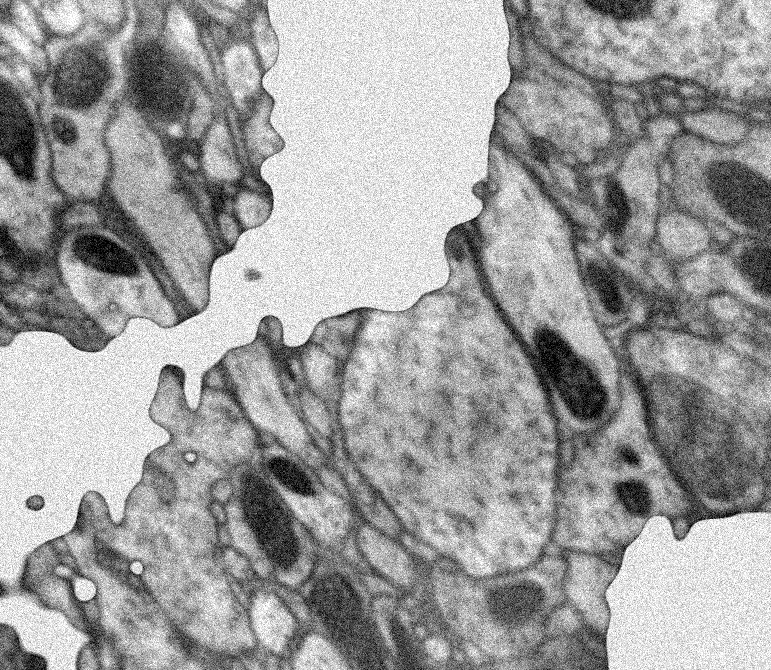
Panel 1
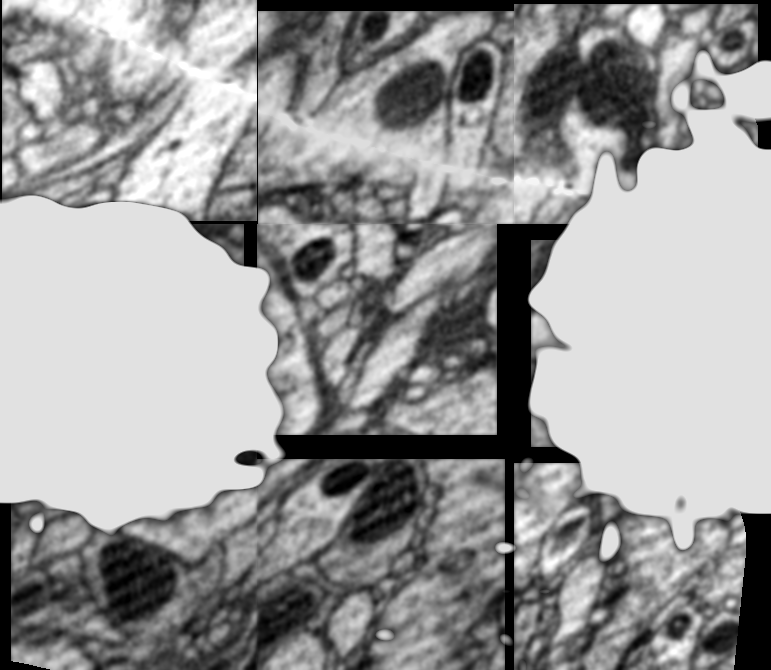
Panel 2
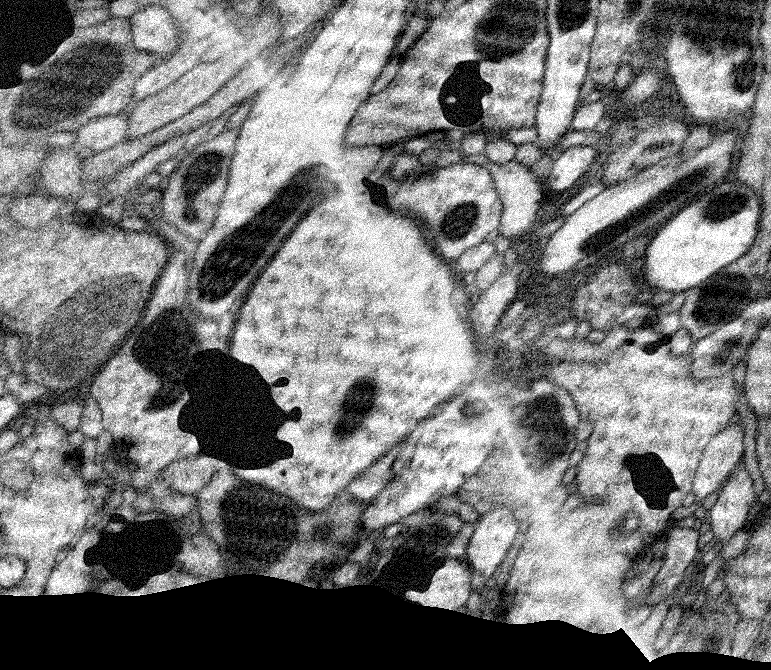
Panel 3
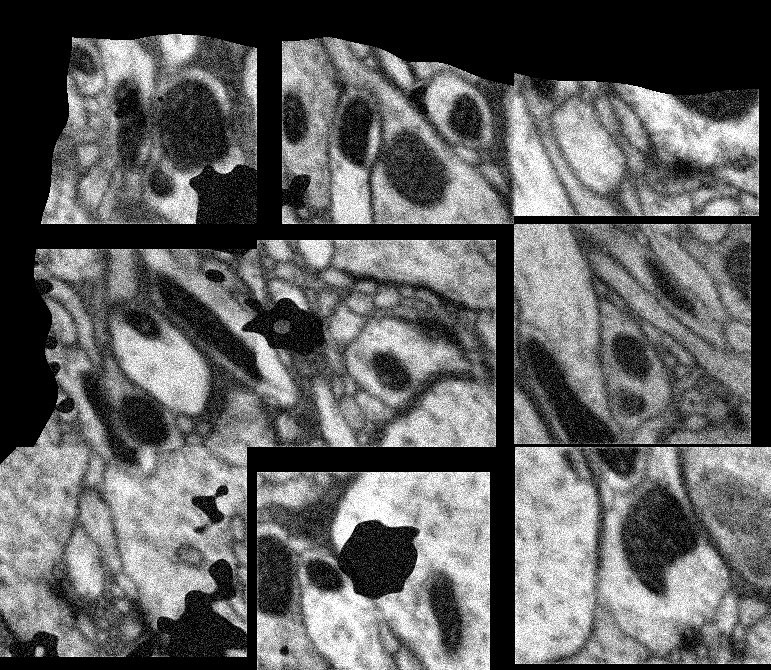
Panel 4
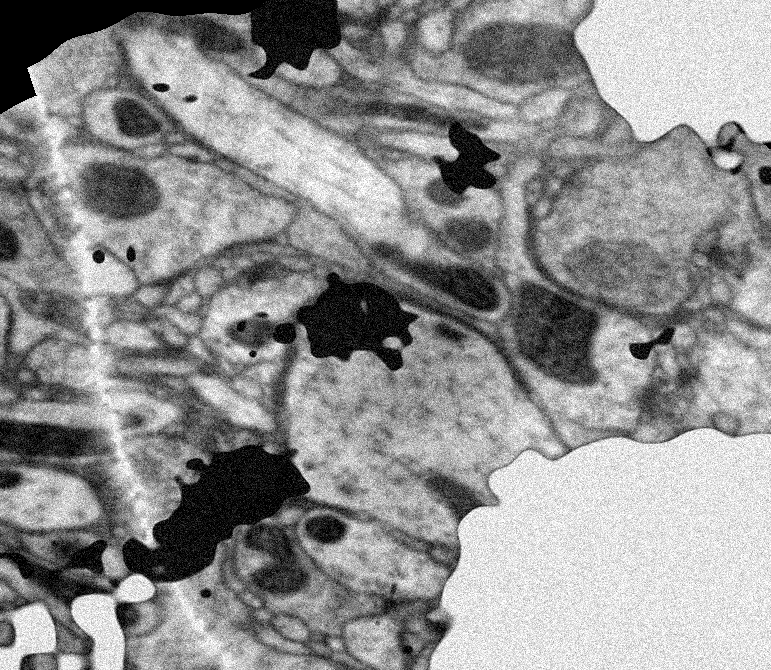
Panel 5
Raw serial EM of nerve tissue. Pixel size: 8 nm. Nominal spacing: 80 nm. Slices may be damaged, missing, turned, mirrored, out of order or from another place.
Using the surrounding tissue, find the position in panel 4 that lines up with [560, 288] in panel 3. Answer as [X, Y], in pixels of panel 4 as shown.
[281, 425]

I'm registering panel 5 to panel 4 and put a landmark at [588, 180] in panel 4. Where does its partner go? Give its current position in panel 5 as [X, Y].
[310, 86]

